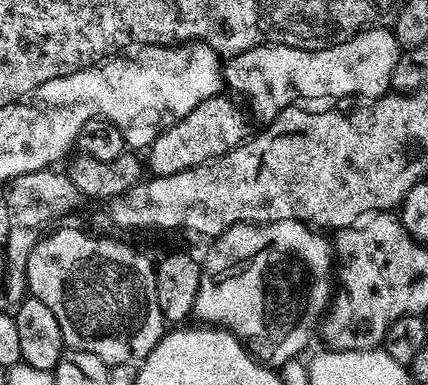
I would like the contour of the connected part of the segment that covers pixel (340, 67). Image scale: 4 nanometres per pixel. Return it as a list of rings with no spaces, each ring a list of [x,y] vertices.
[[[391,27],[368,28],[338,46],[313,52],[281,44],[257,44],[256,47],[231,57],[223,65],[222,80],[248,103],[249,110],[261,120],[260,122],[267,122],[297,102],[308,102],[304,100],[324,100],[327,96],[361,96],[364,102],[380,99],[392,88],[394,66],[401,51],[401,46],[396,41],[396,33]]]

